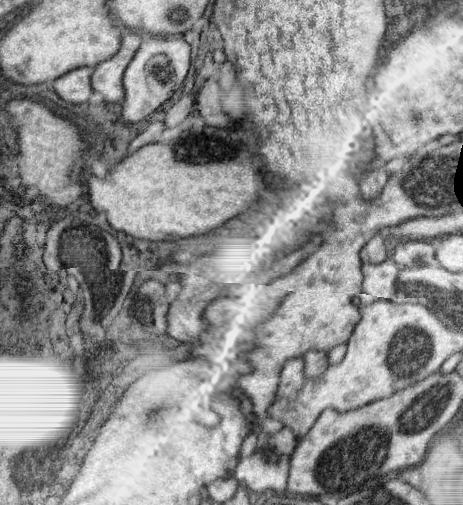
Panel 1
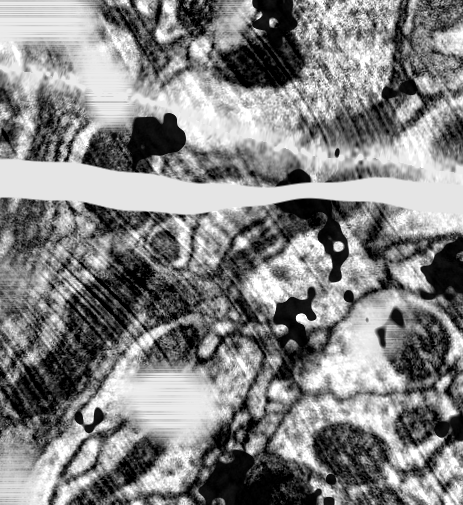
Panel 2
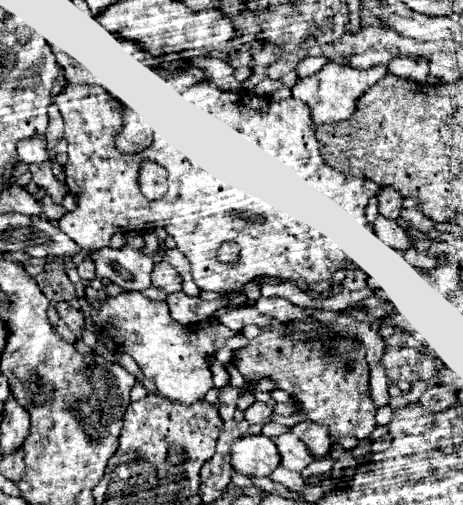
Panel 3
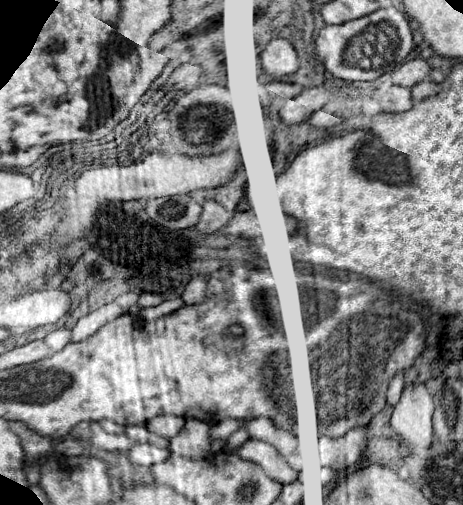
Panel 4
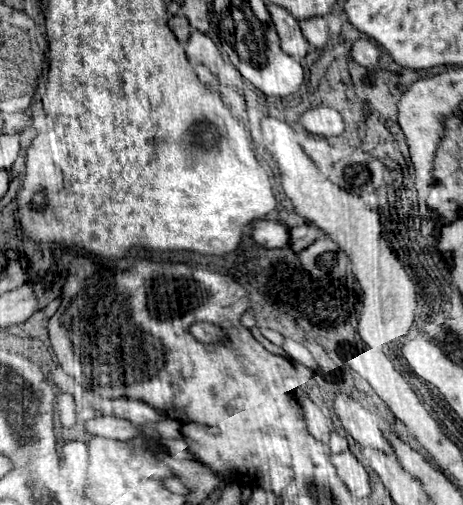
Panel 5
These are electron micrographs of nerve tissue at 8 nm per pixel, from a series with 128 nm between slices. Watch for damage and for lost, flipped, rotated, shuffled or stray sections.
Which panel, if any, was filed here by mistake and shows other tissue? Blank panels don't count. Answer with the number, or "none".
3

